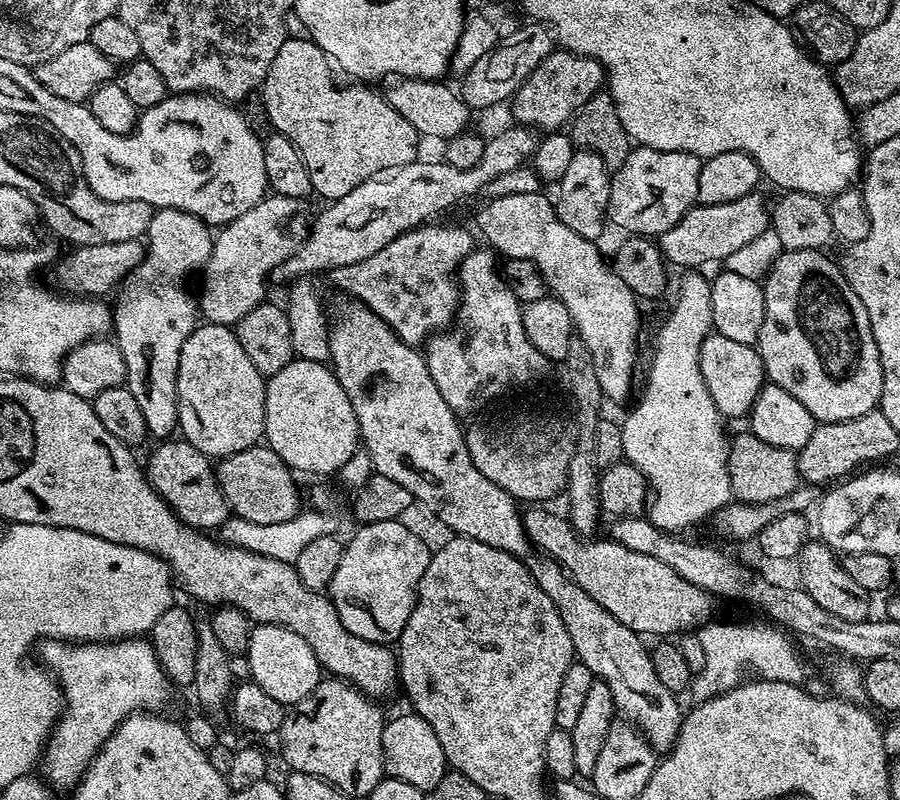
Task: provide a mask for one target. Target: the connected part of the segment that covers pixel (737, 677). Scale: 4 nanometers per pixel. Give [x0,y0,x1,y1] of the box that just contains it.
[690,618,805,701]

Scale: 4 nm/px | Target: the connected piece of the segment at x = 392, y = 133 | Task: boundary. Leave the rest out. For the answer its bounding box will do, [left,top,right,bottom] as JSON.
[262,39,422,202]

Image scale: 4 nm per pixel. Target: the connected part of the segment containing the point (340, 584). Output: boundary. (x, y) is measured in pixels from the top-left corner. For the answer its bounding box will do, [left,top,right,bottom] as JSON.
[327,520,432,646]

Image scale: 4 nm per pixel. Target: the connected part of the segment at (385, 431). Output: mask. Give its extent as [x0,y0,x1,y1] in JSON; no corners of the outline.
[326,302,682,754]

